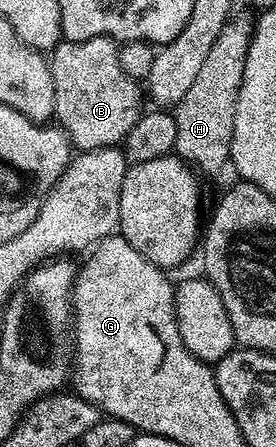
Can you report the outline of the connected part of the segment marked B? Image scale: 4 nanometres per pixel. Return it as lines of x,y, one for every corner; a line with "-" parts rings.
93,37
89,41
60,41
50,52
51,76
53,77
53,97
58,126
65,132
72,148
80,152
96,151
102,147
119,147
126,139
129,129
138,121
140,84
123,72
119,64
119,47
109,37

